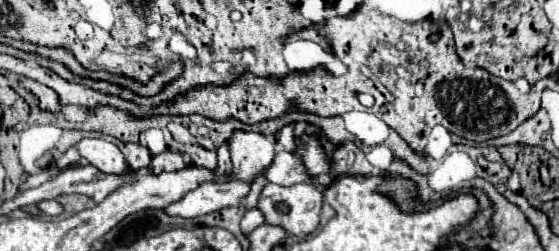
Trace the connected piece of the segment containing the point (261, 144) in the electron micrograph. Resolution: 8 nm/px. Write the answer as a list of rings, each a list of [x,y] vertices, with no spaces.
[[[238,130],[228,142],[234,164],[234,178],[252,184],[258,176],[266,174],[276,156],[276,142],[256,132]]]

